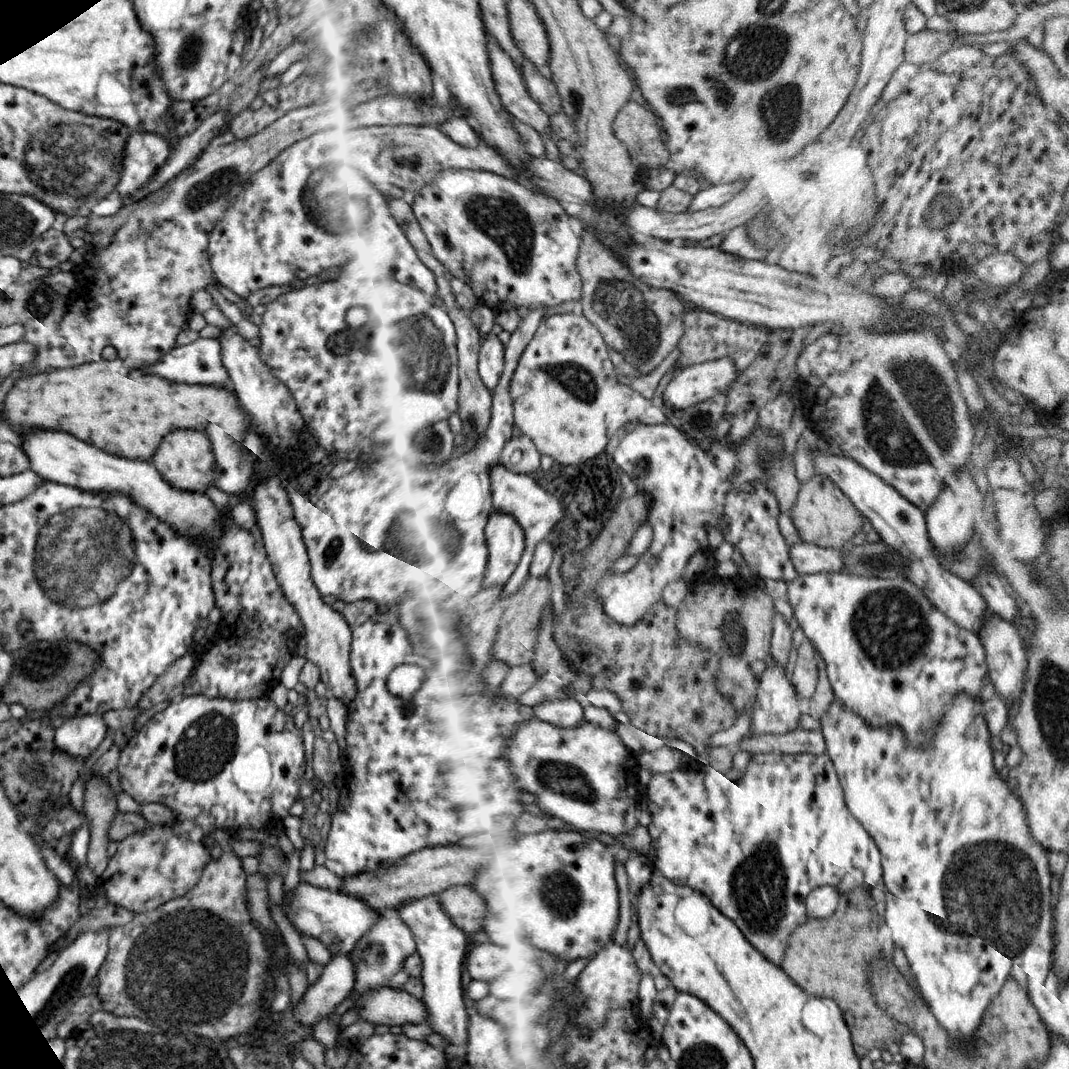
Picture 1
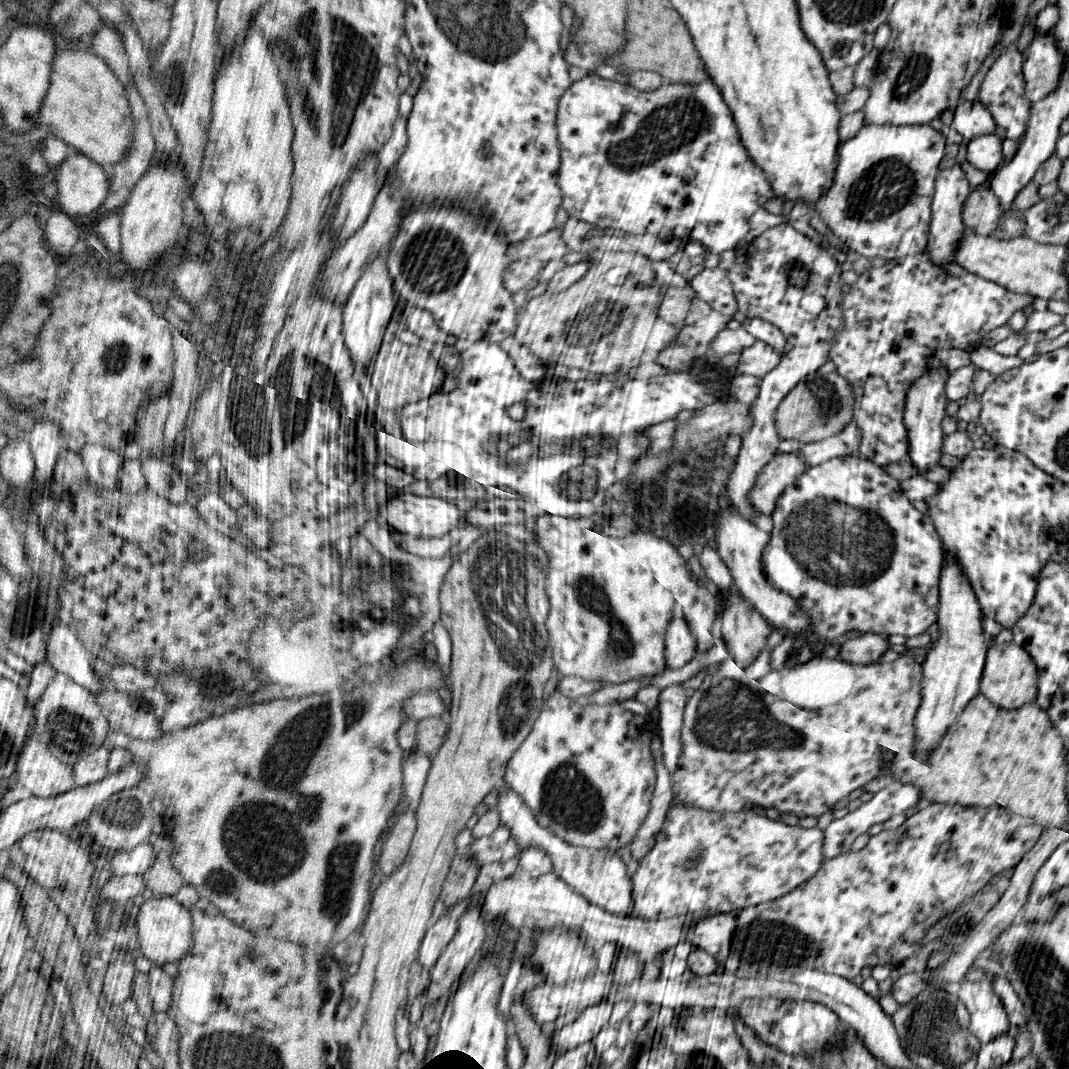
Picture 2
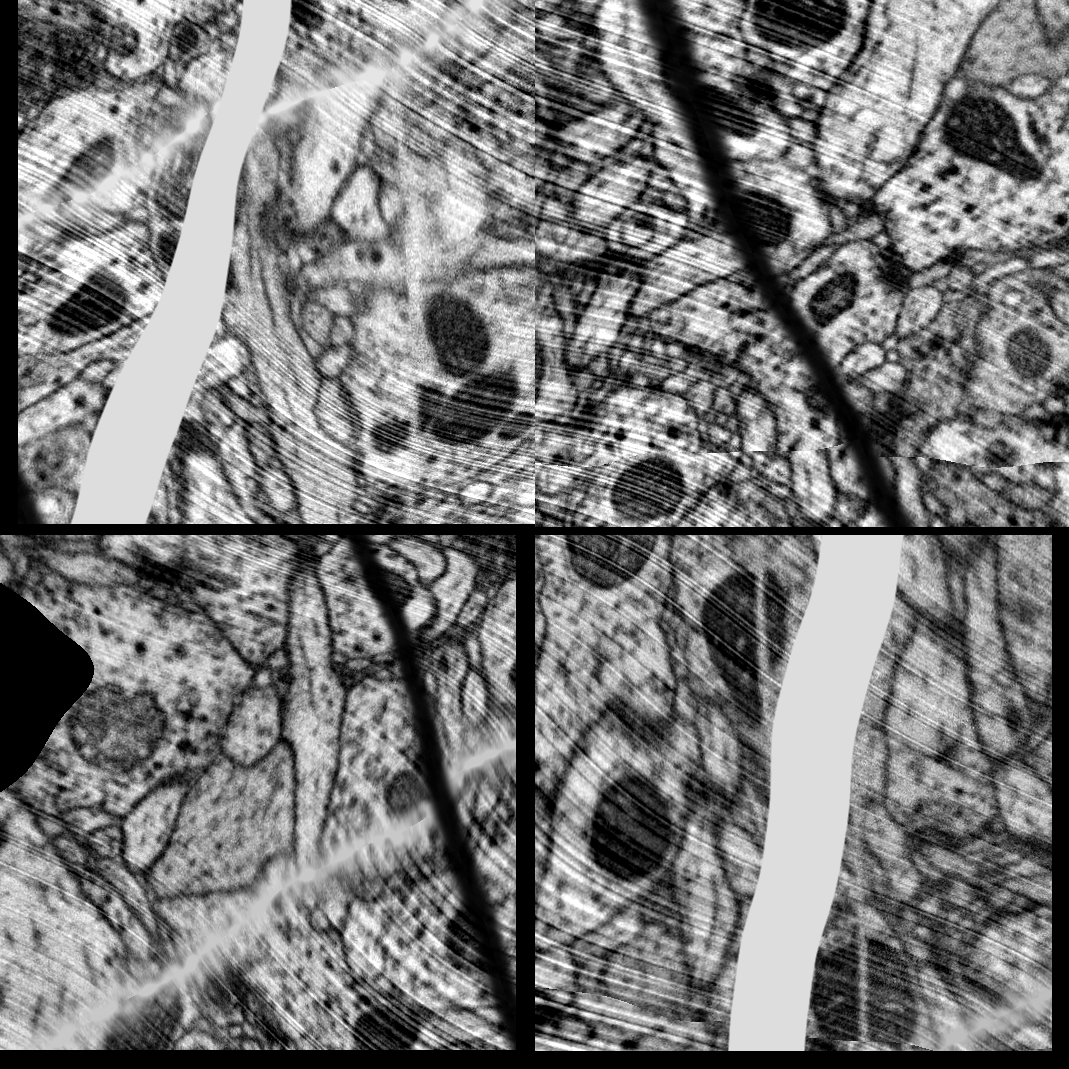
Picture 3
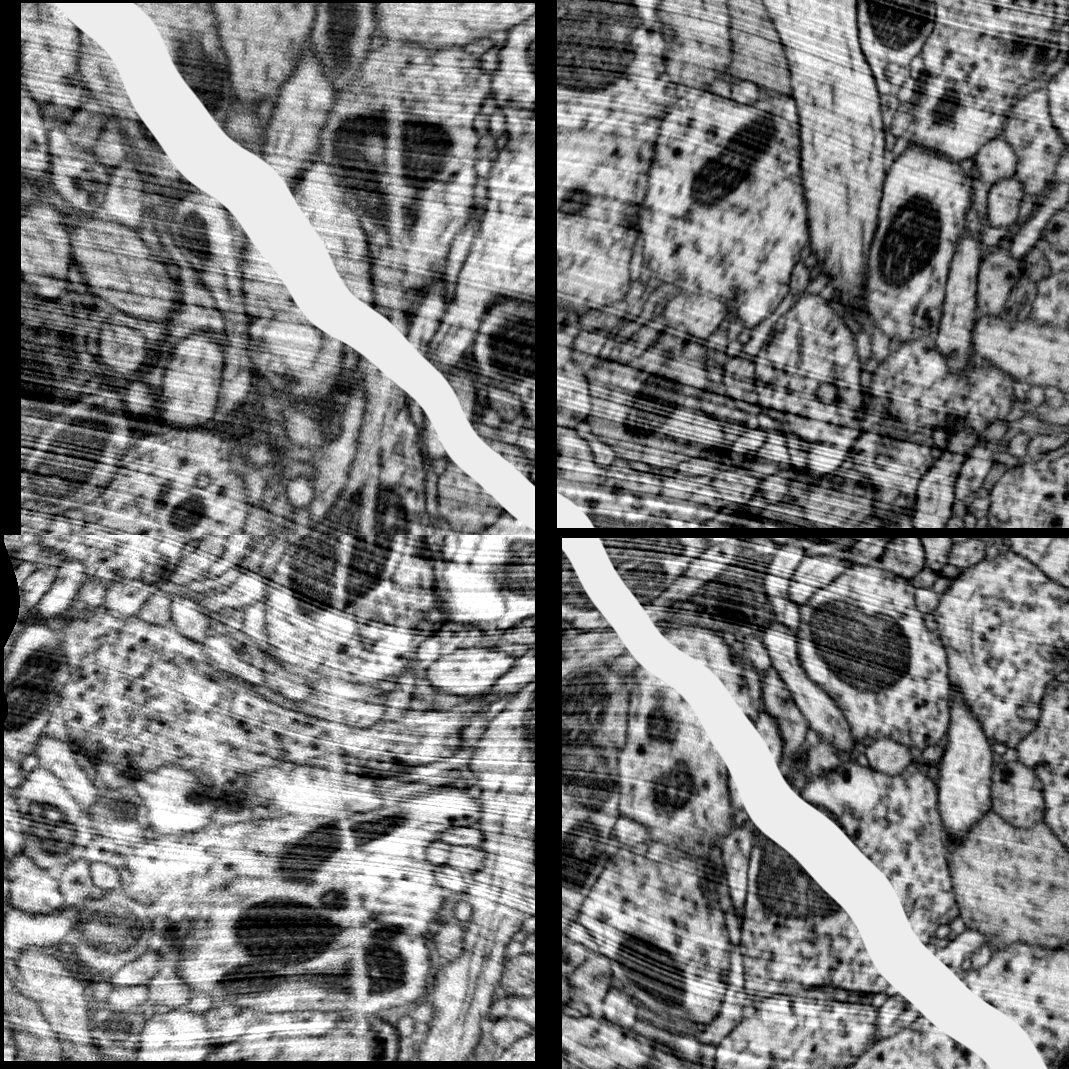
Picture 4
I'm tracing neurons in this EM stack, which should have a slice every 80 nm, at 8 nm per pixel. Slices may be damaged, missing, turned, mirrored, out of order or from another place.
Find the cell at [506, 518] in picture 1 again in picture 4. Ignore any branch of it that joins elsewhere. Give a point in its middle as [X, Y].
[817, 571]

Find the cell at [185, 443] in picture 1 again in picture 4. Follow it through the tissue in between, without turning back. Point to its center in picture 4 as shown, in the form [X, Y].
[1016, 792]

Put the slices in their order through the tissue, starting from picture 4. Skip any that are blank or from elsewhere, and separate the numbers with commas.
4, 2, 3, 1

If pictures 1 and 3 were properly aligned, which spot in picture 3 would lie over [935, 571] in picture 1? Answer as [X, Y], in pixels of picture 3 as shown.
[709, 845]

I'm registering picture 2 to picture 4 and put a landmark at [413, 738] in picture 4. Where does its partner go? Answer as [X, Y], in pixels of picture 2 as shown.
[378, 584]

